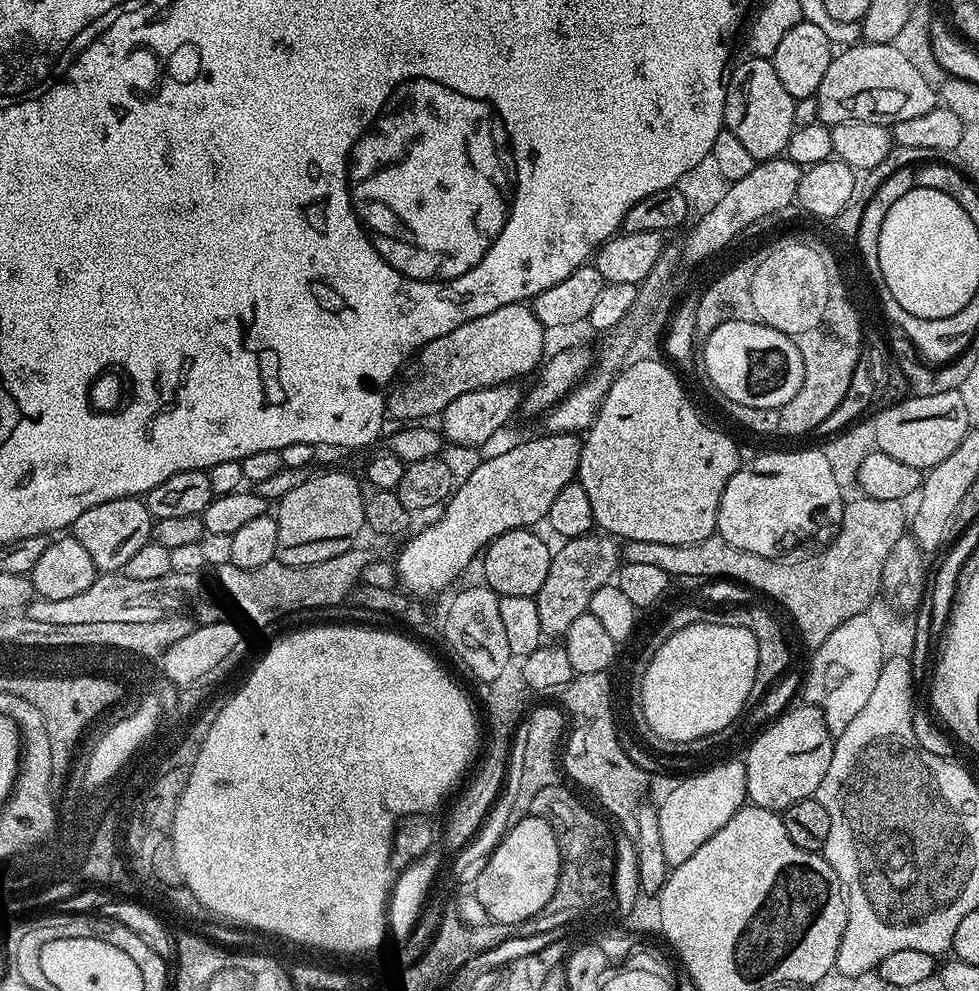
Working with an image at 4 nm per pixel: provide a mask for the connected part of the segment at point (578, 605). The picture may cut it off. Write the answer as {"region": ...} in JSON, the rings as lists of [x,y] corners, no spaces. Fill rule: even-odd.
{"region":[[[606,534],[571,537],[563,544],[553,551],[549,573],[534,597],[538,606],[538,618],[541,619],[545,635],[550,638],[563,637],[571,623],[588,611],[594,591],[615,577],[622,562],[622,552],[619,545],[618,548],[616,546],[617,541]]]}

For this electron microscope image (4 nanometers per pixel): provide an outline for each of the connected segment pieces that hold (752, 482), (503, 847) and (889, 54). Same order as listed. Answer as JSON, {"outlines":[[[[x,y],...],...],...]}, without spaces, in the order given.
{"outlines":[[[[819,447],[797,452],[764,452],[745,463],[726,482],[718,506],[716,532],[730,546],[759,556],[776,556],[819,528],[839,525],[844,518],[845,493],[834,482],[834,470]]],[[[529,814],[512,824],[476,872],[481,871],[476,876],[474,893],[485,907],[489,921],[518,923],[543,910],[560,881],[561,859],[562,844],[551,819]]],[[[857,42],[837,51],[822,78],[822,86],[818,86],[815,94],[820,115],[819,123],[831,126],[833,124],[853,124],[861,120],[891,126],[906,118],[918,118],[918,114],[930,114],[930,110],[937,107],[938,104],[937,89],[928,85],[928,80],[920,73],[919,66],[902,49],[896,47],[900,46],[895,43]]]]}

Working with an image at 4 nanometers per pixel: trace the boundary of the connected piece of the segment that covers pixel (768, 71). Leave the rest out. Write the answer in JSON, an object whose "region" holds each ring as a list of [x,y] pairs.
{"region":[[[762,56],[747,59],[740,65],[737,63],[728,77],[724,128],[734,134],[758,162],[775,160],[788,151],[790,134],[796,129],[794,106],[797,100],[782,86],[771,59]]]}

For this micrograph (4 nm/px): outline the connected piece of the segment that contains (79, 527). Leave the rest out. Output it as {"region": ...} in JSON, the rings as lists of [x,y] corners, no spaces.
{"region":[[[127,496],[90,506],[90,510],[78,514],[70,532],[78,542],[82,542],[82,550],[86,550],[95,568],[101,573],[119,573],[137,550],[142,550],[142,546],[150,543],[153,523],[154,519],[148,512],[145,501],[135,496]]]}

